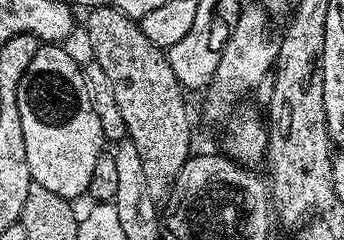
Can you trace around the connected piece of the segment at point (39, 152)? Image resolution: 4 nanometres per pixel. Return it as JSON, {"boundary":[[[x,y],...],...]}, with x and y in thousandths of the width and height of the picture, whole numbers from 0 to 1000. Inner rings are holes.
{"boundary":[[[122,179],[102,242],[90,242],[90,275],[78,275],[67,308],[67,342],[55,342],[55,496],[67,504],[67,596],[78,608],[78,692],[90,692],[96,758],[137,775],[137,792],[203,842],[221,838],[221,817],[244,821],[256,804],[276,675],[288,675],[302,621],[294,613],[311,600],[299,525],[288,525],[288,475],[276,475],[265,442],[235,292],[238,271],[224,267],[221,242],[189,192]]]}

